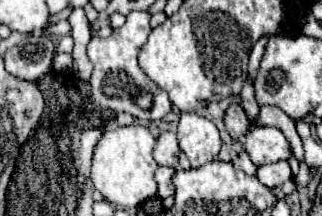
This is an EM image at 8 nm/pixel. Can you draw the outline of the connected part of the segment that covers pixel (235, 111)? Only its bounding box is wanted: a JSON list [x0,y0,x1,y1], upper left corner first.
[223,104,251,140]

